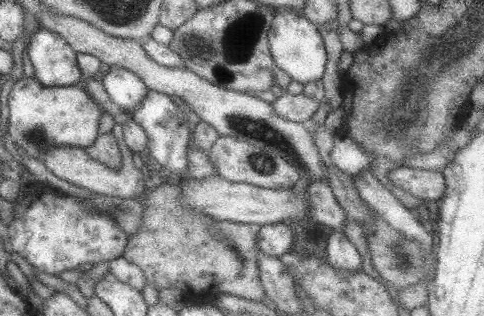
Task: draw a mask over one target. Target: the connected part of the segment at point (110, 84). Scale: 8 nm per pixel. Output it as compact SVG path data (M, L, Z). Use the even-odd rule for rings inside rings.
M110 67L102 77L103 85L115 104L126 112L133 113L144 100L148 87L135 73L123 67Z

